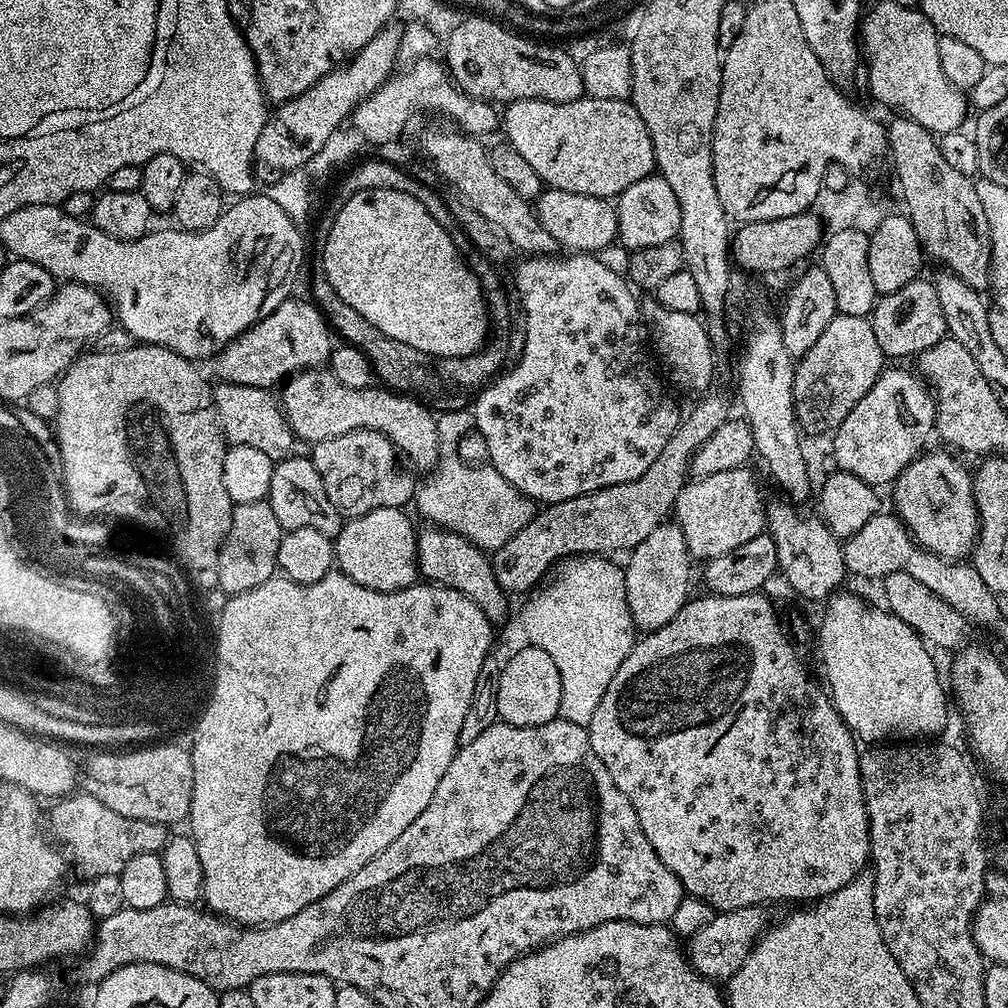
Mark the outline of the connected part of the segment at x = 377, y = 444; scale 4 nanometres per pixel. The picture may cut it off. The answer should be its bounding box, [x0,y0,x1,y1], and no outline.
[311,428,418,518]

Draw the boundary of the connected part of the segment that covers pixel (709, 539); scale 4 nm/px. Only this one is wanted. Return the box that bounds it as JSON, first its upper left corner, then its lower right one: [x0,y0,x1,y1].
[674,466,766,562]

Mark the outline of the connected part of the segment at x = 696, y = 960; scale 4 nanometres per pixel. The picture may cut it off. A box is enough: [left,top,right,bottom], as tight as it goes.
[686,904,768,982]

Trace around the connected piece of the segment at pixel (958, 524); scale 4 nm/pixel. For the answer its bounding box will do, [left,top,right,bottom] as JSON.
[891,451,980,562]

